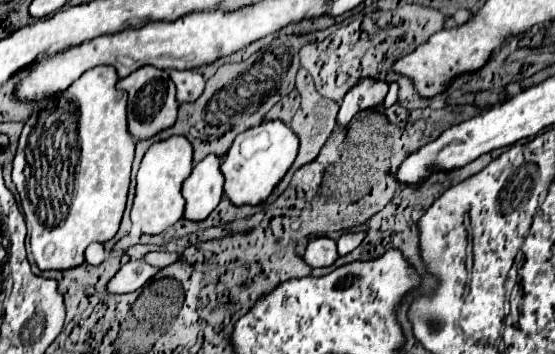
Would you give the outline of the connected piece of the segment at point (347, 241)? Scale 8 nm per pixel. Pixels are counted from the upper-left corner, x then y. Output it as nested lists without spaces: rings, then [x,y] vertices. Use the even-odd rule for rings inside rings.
[[[346,232],[338,238],[338,254],[346,256],[350,254],[356,246],[360,246],[360,242],[366,238],[364,232]]]

